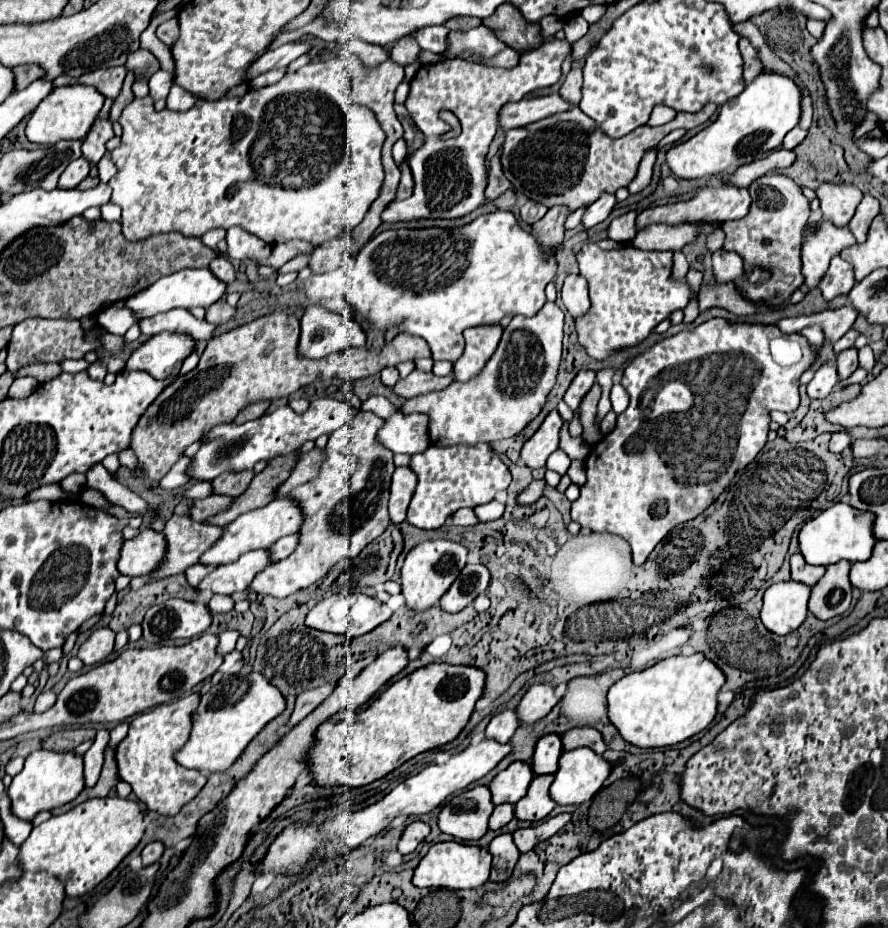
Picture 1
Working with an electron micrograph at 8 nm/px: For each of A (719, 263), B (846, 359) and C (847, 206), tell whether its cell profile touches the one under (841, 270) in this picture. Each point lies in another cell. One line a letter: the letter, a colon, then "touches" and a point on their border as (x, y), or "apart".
A: apart
B: apart
C: apart

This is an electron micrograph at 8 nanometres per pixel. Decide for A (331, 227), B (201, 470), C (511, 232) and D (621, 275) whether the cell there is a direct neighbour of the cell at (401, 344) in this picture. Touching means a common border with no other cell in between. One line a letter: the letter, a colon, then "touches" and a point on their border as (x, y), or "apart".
A: apart
B: touches (212, 427)
C: touches (421, 337)
D: apart

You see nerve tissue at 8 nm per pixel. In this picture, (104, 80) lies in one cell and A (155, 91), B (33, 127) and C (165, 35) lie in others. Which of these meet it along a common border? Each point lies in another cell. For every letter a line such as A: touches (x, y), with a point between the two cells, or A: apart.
A: apart
B: touches (93, 87)
C: apart

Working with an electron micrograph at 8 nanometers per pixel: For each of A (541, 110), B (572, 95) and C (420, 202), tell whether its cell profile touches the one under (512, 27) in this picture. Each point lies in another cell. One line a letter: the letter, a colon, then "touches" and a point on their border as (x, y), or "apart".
A: apart
B: apart
C: touches (536, 47)

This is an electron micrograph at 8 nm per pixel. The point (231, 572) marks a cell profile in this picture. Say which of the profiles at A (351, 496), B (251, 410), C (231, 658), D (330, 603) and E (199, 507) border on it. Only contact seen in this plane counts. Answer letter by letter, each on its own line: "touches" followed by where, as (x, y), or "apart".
A: touches (258, 573)
B: apart
C: apart
D: apart
E: apart

